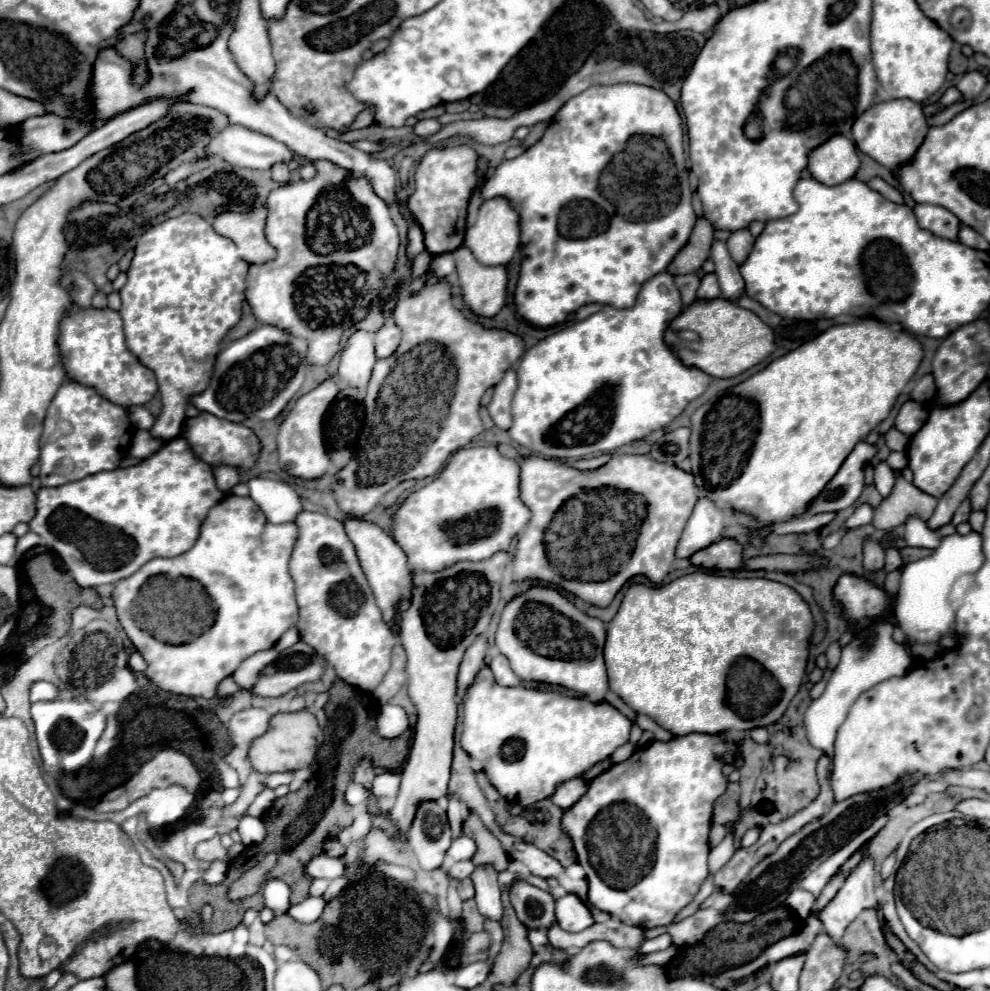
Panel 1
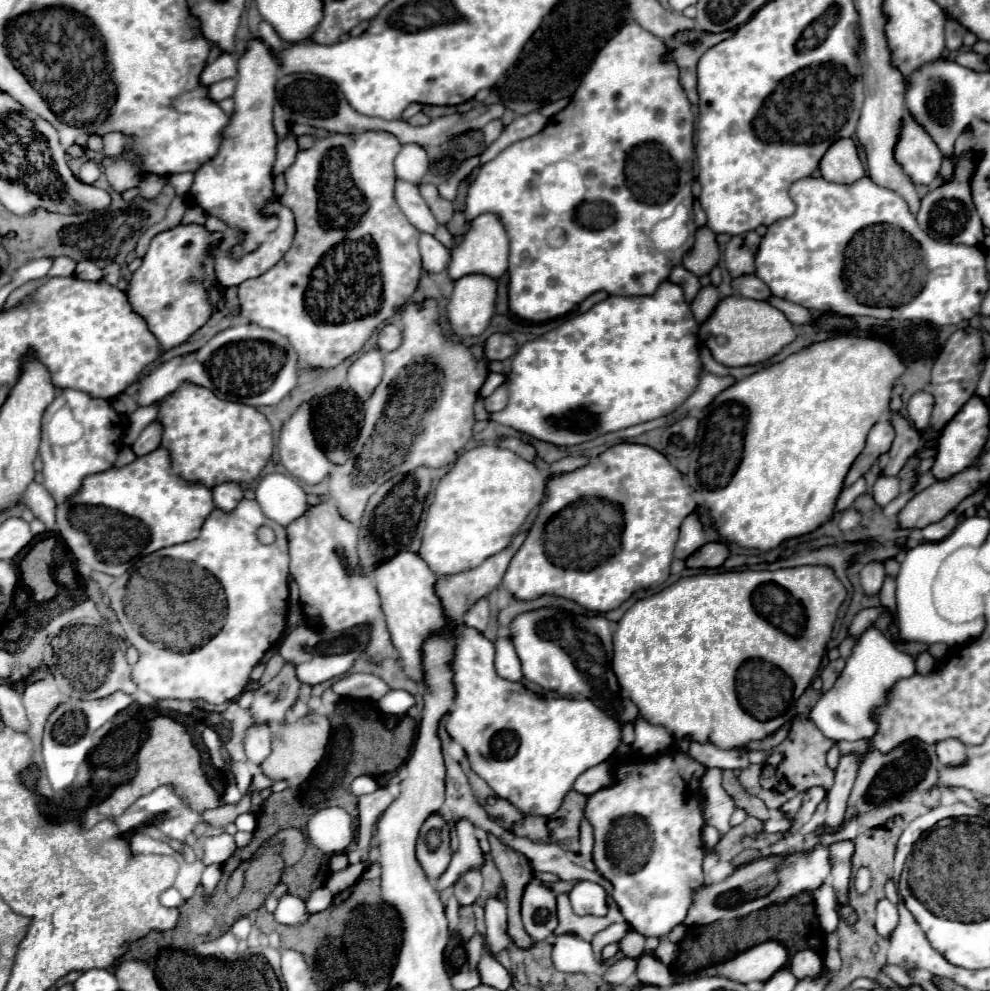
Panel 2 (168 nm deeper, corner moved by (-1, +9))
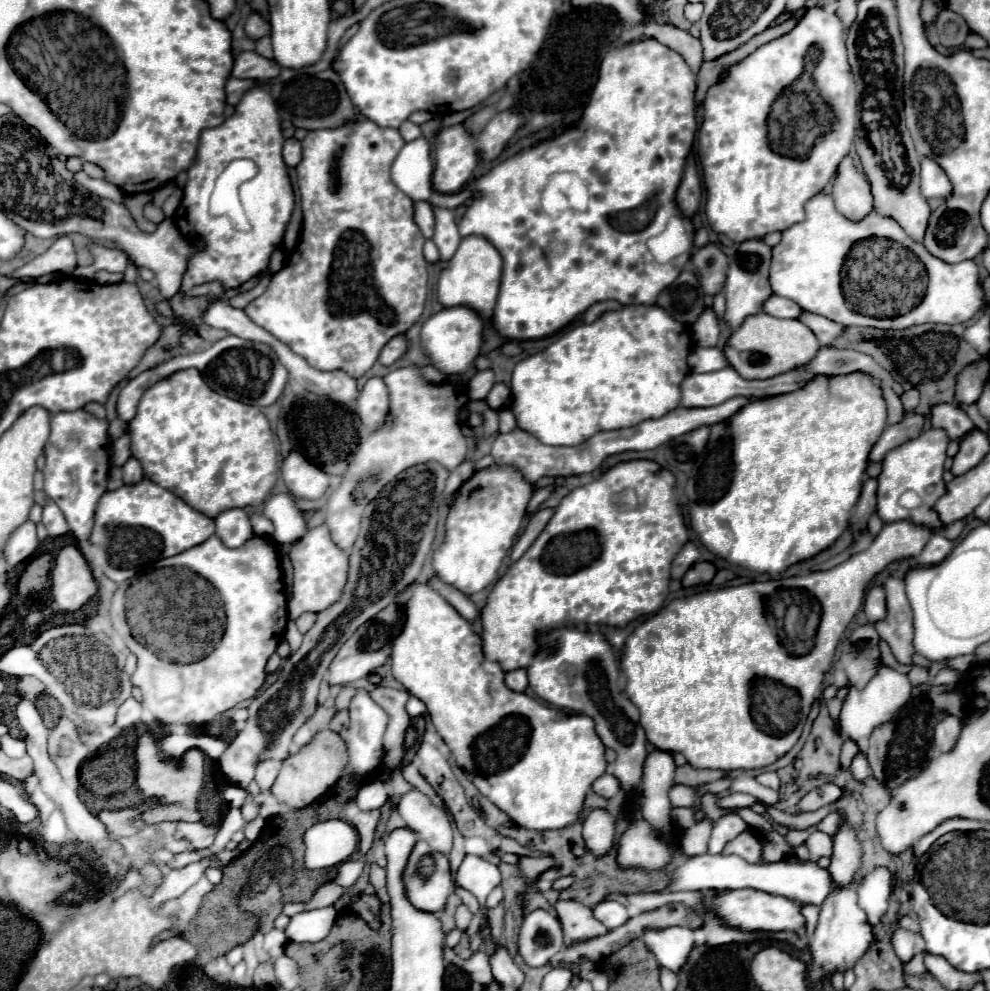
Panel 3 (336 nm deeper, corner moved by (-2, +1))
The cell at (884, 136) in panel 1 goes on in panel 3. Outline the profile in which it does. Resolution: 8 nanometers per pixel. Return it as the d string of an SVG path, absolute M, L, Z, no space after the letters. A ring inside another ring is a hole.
M922 158L920 162L920 190L926 198L946 198L950 196L950 180L940 164L932 158Z

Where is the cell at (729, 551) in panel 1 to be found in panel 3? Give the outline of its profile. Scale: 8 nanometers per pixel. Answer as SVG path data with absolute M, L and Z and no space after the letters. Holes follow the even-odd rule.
M696 562L690 566L690 570L682 576L682 586L696 586L696 584L708 584L716 574L716 568L712 562Z

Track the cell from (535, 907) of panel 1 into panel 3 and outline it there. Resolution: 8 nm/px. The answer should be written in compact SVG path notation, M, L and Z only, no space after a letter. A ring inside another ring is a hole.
M538 908L524 918L518 932L518 952L528 966L548 964L562 946L562 924L554 914Z

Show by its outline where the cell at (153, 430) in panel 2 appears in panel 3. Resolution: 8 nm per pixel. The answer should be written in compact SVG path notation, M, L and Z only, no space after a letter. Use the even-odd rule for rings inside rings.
M134 456L122 466L122 470L124 470L124 484L134 484L134 482L140 482L144 478L142 462Z

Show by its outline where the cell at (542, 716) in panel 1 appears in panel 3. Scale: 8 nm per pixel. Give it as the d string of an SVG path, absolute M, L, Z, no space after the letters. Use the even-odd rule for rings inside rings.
M414 582L414 584L408 584L402 592L400 592L400 598L396 600L396 606L398 610L402 612L402 616L406 618L404 620L404 626L402 626L402 632L396 636L394 644L392 644L392 674L394 678L416 698L420 698L426 708L428 708L428 714L438 730L438 734L442 736L442 740L446 742L446 746L450 748L452 756L456 758L458 766L468 774L468 778L472 780L472 784L486 796L490 798L502 812L506 812L514 822L518 822L518 826L522 828L530 828L530 830L558 830L558 828L566 828L568 824L576 822L578 820L578 814L582 810L582 802L584 802L584 796L588 794L592 782L602 776L606 772L606 748L600 740L600 736L596 734L594 730L594 720L586 714L574 714L574 712L564 712L564 710L558 710L558 708L550 708L550 706L544 706L542 702L526 696L526 694L520 694L520 692L514 692L510 690L506 684L504 684L504 670L500 668L498 662L494 660L488 660L482 652L482 638L472 630L470 622L466 622L434 588L430 582Z

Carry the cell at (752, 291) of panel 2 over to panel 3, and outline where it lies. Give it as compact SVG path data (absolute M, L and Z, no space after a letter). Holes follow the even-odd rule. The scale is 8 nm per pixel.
M772 294L764 302L762 310L770 316L776 316L776 318L798 318L802 314L802 308L796 302L788 300L788 298L782 298L782 296L776 296L776 294Z

